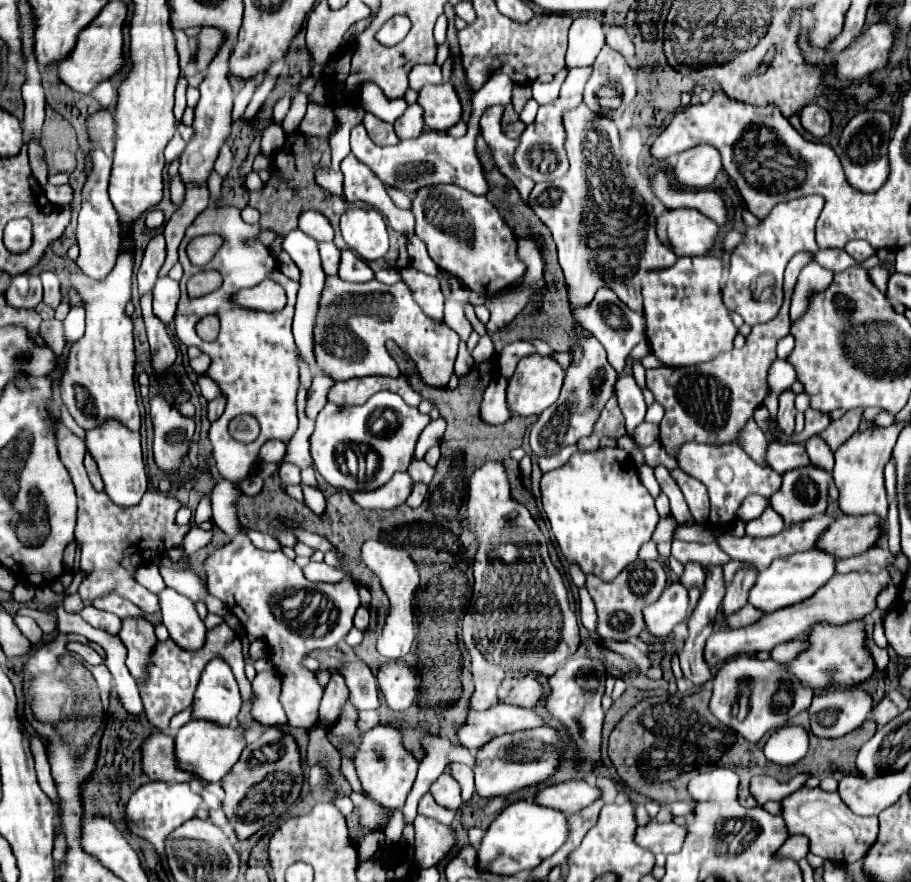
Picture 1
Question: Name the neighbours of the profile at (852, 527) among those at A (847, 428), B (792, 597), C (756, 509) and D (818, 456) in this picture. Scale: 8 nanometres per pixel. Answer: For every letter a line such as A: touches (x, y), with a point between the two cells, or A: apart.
A: apart
B: touches (826, 551)
C: apart
D: apart

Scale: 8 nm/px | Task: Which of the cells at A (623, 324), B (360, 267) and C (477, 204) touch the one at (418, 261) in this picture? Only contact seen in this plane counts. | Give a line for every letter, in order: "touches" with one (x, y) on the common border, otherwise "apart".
A: apart
B: apart
C: touches (427, 251)

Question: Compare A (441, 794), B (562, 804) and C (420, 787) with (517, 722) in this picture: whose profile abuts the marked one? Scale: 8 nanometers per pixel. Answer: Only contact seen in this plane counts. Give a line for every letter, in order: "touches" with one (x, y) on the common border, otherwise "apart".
A: apart
B: apart
C: touches (465, 747)

